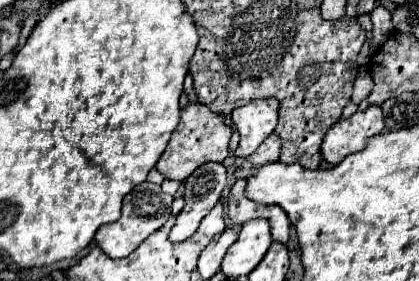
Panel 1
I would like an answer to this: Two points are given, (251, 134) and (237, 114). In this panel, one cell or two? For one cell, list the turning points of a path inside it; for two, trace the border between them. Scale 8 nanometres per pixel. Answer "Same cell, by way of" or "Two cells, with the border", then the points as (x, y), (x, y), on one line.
Same cell, by way of (255, 127)

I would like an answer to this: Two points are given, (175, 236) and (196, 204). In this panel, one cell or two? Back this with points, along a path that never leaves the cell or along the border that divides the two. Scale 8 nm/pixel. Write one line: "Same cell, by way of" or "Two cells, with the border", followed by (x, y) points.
Same cell, by way of (193, 214)

